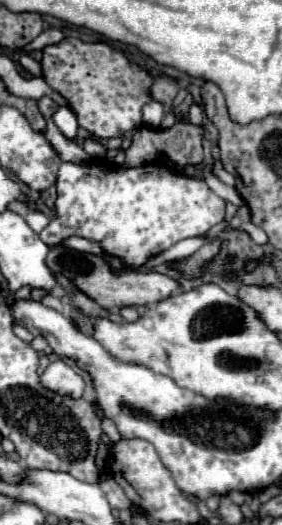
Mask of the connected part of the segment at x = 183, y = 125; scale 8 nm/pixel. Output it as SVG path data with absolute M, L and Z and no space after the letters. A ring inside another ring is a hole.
M177 119L171 129L163 129L163 131L153 129L149 125L141 125L133 131L131 147L127 149L127 159L121 167L123 169L141 167L145 163L151 163L159 153L165 153L165 157L169 157L177 165L199 165L203 161L203 133L205 131L201 125L193 125L191 121L185 119Z

